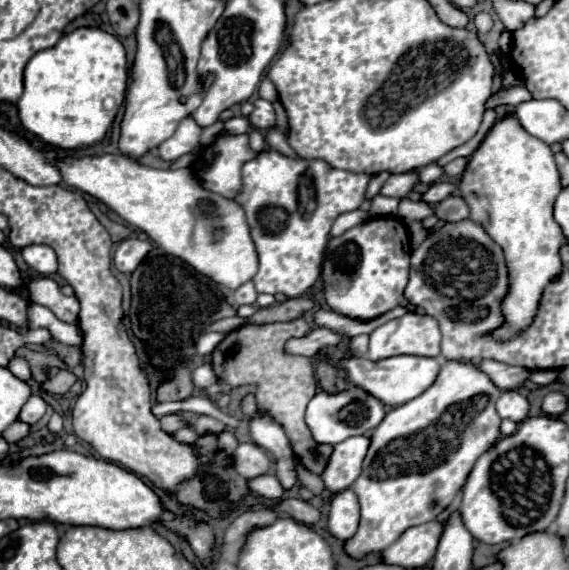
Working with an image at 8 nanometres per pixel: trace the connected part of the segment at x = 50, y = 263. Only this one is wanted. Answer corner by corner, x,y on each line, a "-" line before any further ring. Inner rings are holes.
30,245
30,247
22,249
22,257
34,271
38,271
42,275
52,275
58,269
56,253
48,245

